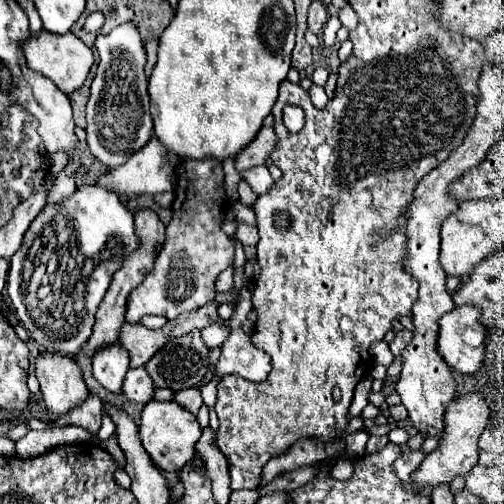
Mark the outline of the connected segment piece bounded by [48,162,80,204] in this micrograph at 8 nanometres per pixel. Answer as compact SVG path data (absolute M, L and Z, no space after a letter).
M70 162L70 164L58 174L52 192L48 194L48 204L60 204L60 200L68 200L68 198L72 196L72 192L76 190L76 184L74 184L72 174L76 172L78 166L80 166L80 162Z

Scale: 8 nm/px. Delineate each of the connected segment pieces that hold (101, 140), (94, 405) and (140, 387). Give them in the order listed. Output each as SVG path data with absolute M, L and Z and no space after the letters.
M122 24L114 28L110 34L96 36L96 48L98 48L98 68L96 76L92 80L90 88L90 100L86 106L86 142L90 152L108 168L114 168L122 162L126 162L136 150L140 150L150 138L152 138L152 118L148 112L148 92L146 92L146 78L144 78L144 64L146 64L146 50L142 46L140 34L134 24Z
M90 394L86 398L86 402L82 402L80 406L76 406L74 410L70 410L66 416L56 418L53 424L47 425L41 421L32 418L27 422L30 430L43 430L64 426L64 424L72 424L72 426L80 426L84 430L88 430L92 434L92 442L100 444L98 440L98 430L102 426L102 400L96 394Z
M134 368L126 372L126 380L122 386L122 394L132 400L132 402L140 402L146 404L154 398L154 382L150 380L150 374L146 372L146 368Z

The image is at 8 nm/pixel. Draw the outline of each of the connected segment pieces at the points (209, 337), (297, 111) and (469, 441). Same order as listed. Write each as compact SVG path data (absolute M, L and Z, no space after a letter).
M218 320L216 324L204 328L202 336L206 342L210 342L212 348L218 348L226 340L226 336L230 336L230 326L224 320Z
M288 104L284 108L284 126L290 130L290 132L300 132L304 128L304 122L306 122L306 114L302 112L300 106L292 106Z
M466 394L464 398L456 398L448 408L446 408L446 428L444 436L440 440L440 446L430 452L422 464L410 474L412 482L418 488L436 488L440 484L450 484L456 476L464 476L478 464L478 440L480 434L484 432L484 426L488 422L488 406L480 394Z

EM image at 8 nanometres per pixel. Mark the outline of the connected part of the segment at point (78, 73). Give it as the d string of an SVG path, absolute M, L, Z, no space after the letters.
M40 30L40 34L31 35L23 43L22 50L28 67L40 72L42 76L50 78L64 94L78 90L84 84L84 80L88 78L88 72L94 64L92 50L72 32L66 32L62 36L54 36L52 32Z

